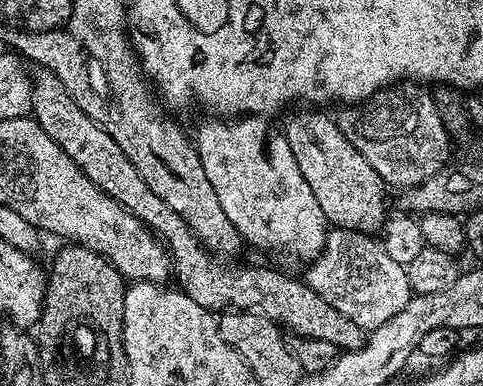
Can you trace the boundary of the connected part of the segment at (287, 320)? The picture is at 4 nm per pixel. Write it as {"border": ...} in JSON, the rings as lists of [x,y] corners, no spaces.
{"border":[[[40,67],[35,70],[30,109],[42,130],[46,131],[47,135],[50,135],[63,151],[66,151],[70,159],[85,173],[86,178],[90,179],[90,182],[96,184],[106,195],[112,196],[119,205],[129,209],[142,224],[153,230],[156,236],[167,245],[169,253],[172,254],[175,280],[180,280],[179,288],[187,297],[194,299],[194,303],[213,311],[236,310],[242,313],[262,315],[266,319],[279,323],[289,334],[310,339],[322,339],[325,343],[334,343],[337,351],[362,348],[366,340],[366,331],[362,327],[358,327],[358,323],[354,323],[354,319],[346,319],[346,315],[342,315],[342,311],[334,311],[334,307],[330,307],[330,303],[326,303],[326,299],[318,296],[301,278],[299,281],[298,278],[291,277],[290,274],[283,273],[280,269],[255,269],[252,265],[232,265],[236,263],[229,263],[227,260],[217,257],[216,254],[209,253],[200,244],[200,240],[188,230],[188,224],[174,211],[170,211],[170,207],[166,207],[166,203],[162,203],[162,199],[158,199],[158,195],[154,195],[154,191],[150,191],[150,187],[146,187],[142,175],[138,175],[134,163],[130,163],[130,159],[126,159],[122,147],[118,147],[118,143],[114,143],[112,136],[97,121],[90,119],[90,115],[86,115],[86,111],[82,111],[82,107],[78,107],[78,103],[74,103],[74,99],[58,79],[58,75],[54,75],[49,69]]]}

